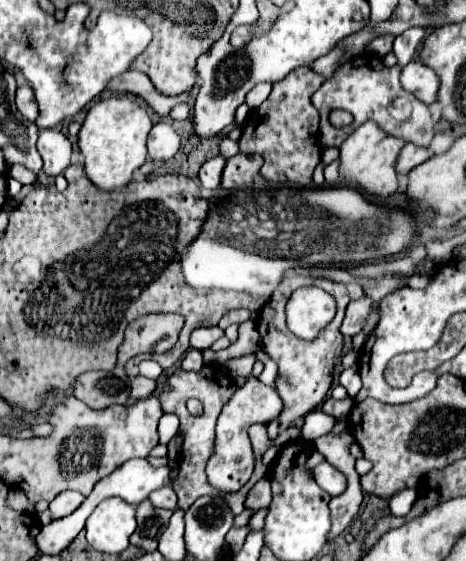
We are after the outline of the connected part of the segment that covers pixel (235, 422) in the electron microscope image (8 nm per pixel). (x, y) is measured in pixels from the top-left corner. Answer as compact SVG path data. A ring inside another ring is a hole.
M250 376L244 382L244 386L240 386L232 394L232 398L224 404L222 414L218 418L218 424L216 424L218 438L216 438L214 458L210 458L210 462L206 466L208 482L212 484L212 488L216 488L220 492L238 492L248 482L255 466L248 428L256 422L268 422L270 418L276 418L280 414L280 410L282 410L282 400L280 400L276 388L262 384L254 376Z

